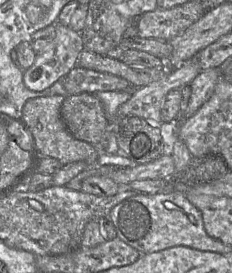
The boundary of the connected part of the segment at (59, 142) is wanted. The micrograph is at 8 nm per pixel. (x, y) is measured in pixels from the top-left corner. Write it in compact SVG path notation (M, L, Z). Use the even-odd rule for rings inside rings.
M57 94L28 100L23 107L21 121L32 133L41 156L57 159L62 165L78 161L96 163L100 152L90 143L76 139L66 128L60 115L64 99Z

